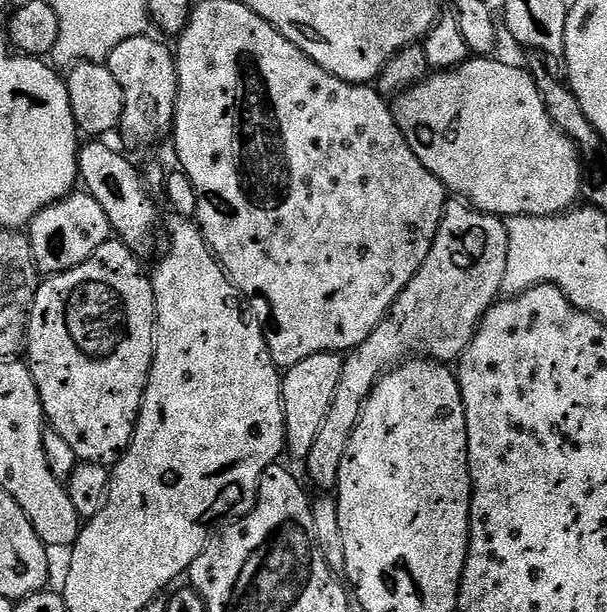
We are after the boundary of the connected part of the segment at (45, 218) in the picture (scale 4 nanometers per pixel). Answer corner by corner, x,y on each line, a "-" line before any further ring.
77,189
66,199
44,207
29,224
27,234
37,270
48,277
83,265
83,261
87,261
99,245
109,242
111,228
107,213
103,213
103,205
99,205
99,201
95,201
88,191

